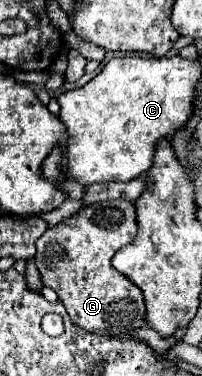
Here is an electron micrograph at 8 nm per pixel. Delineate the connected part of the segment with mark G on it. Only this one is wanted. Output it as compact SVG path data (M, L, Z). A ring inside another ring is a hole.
M105 200L85 206L75 216L65 218L57 226L49 228L37 240L35 264L41 274L41 282L57 292L59 300L67 308L69 318L79 328L93 334L115 336L145 324L141 290L111 266L115 252L131 244L135 236L135 206L127 200Z

